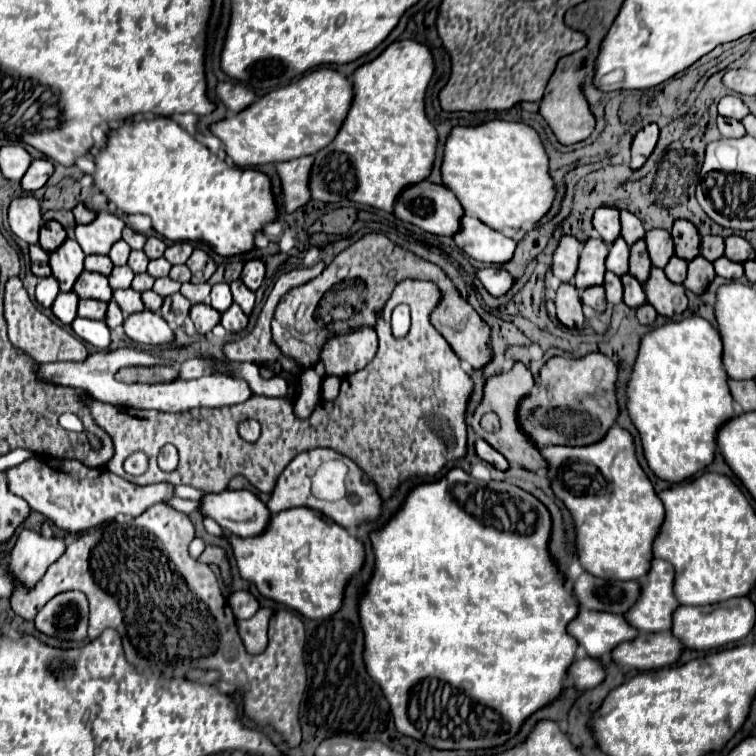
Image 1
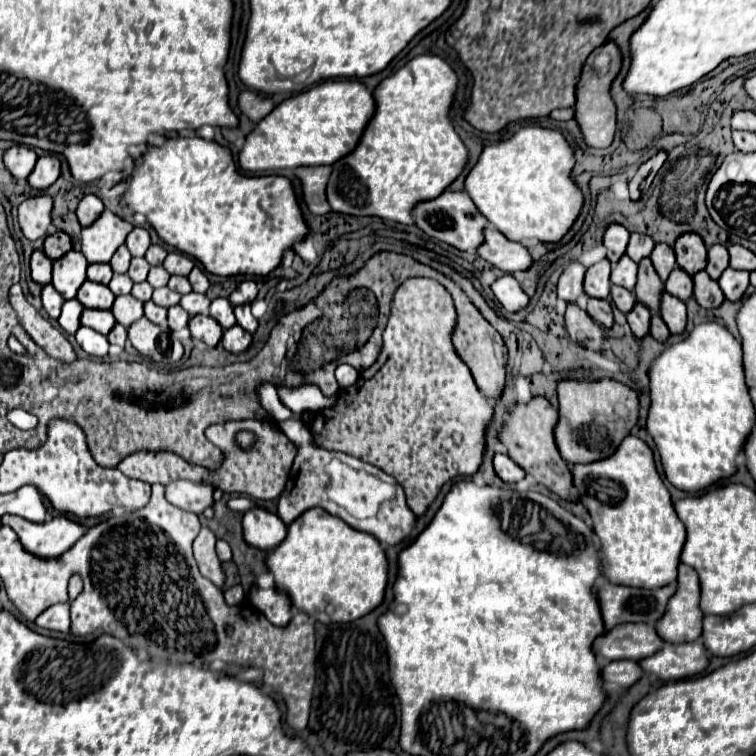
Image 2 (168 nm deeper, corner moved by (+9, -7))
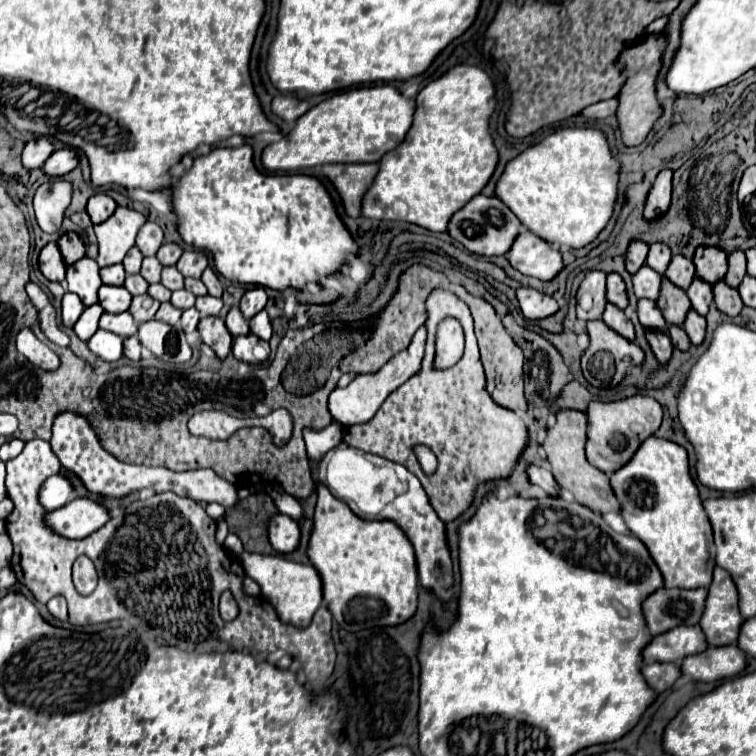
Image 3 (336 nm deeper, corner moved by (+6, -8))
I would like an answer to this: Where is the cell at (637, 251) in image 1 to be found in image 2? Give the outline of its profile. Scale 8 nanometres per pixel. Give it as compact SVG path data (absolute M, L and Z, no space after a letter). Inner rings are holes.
M642 259L640 271L638 271L638 283L636 283L636 297L640 303L644 303L650 311L660 311L660 299L664 293L664 283L658 277L656 269L652 267L650 259Z

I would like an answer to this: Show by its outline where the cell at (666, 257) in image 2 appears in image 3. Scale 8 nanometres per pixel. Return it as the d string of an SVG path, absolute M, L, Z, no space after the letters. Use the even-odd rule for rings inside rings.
M675 254L673 260L669 262L669 268L665 270L665 276L679 288L687 288L691 284L691 280L695 278L695 266L689 258L681 256L681 254Z

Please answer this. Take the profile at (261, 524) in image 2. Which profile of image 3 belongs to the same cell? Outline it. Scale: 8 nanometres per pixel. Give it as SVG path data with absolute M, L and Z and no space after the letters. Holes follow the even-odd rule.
M285 514L271 516L271 520L267 524L267 534L269 534L271 546L281 554L293 552L299 544L299 538L301 538L297 522Z

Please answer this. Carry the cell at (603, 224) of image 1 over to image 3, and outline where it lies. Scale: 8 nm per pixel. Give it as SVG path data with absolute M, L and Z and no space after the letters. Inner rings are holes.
M631 240L627 246L627 254L625 254L625 268L629 274L637 272L643 264L645 264L645 256L647 256L647 244L641 240Z

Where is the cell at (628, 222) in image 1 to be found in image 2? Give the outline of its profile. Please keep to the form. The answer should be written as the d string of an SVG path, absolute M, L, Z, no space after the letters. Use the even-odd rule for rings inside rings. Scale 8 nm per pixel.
M632 233L626 255L630 255L630 259L634 259L634 261L638 263L638 261L642 261L644 257L650 257L654 245L656 245L656 241L654 241L652 237L640 235L640 233Z

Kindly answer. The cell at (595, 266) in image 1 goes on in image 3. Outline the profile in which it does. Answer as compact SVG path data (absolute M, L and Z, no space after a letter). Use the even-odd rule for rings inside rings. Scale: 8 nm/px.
M609 272L607 274L607 300L615 304L617 308L627 306L627 294L625 294L625 282L619 274Z

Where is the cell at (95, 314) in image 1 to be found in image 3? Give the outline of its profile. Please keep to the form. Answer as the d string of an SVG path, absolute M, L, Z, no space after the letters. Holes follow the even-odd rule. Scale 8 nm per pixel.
M123 312L123 314L103 314L101 320L99 320L99 328L109 330L113 334L119 334L121 338L133 336L137 332L137 326L139 324L135 324L135 320L131 318L129 312Z

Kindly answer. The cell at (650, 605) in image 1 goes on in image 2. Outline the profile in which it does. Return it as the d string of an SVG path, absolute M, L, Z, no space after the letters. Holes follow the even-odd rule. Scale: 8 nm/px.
M680 565L678 591L670 599L670 611L662 617L656 631L668 643L698 641L702 637L702 619L706 613L700 609L700 579L694 567Z

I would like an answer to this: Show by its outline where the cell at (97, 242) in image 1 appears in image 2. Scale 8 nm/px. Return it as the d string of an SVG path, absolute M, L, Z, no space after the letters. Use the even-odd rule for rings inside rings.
M104 211L96 223L82 229L82 253L88 263L110 263L132 229L132 223L120 219L112 211Z

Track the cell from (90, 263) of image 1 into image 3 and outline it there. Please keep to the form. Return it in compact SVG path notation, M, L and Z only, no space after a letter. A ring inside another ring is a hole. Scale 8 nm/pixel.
M113 264L109 268L101 268L101 282L111 284L111 286L121 286L125 280L125 270L121 264Z

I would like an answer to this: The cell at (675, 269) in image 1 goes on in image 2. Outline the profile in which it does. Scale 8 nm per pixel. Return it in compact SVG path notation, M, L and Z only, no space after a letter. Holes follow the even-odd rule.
M676 267L670 273L670 279L666 281L666 291L674 297L678 297L680 301L688 301L694 297L694 281L692 275L686 275L686 271L682 271L680 267Z

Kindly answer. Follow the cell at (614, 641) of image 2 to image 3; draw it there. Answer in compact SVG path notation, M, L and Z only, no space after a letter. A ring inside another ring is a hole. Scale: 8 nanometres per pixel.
M681 626L669 632L657 634L651 642L641 650L643 662L679 662L685 656L705 650L705 638L699 626Z

